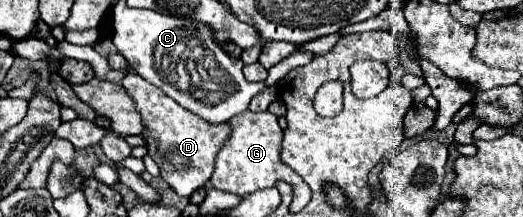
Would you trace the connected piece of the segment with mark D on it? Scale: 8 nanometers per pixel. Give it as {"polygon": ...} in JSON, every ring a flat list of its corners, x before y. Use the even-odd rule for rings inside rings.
{"polygon":[[44,42,44,52,42,52,42,60,44,58,76,58,76,60,86,60,94,66,96,78,100,80,112,80,122,84,128,94,134,98,138,112,142,114,144,126,146,126,146,140,152,158,158,162,160,166,160,176,168,182,168,186,178,194,188,198,194,190,202,188,212,174,214,168,214,158,222,146,222,142,228,138,230,128,228,124,208,124,206,120,202,120,200,116,184,110,180,104,176,104,170,96,166,96,164,92,160,92,160,88,144,82,140,76,136,76,132,70,112,70,108,66,108,60,104,56,100,56,94,48,90,46,74,46,68,42,56,42,56,46,48,46]]}

